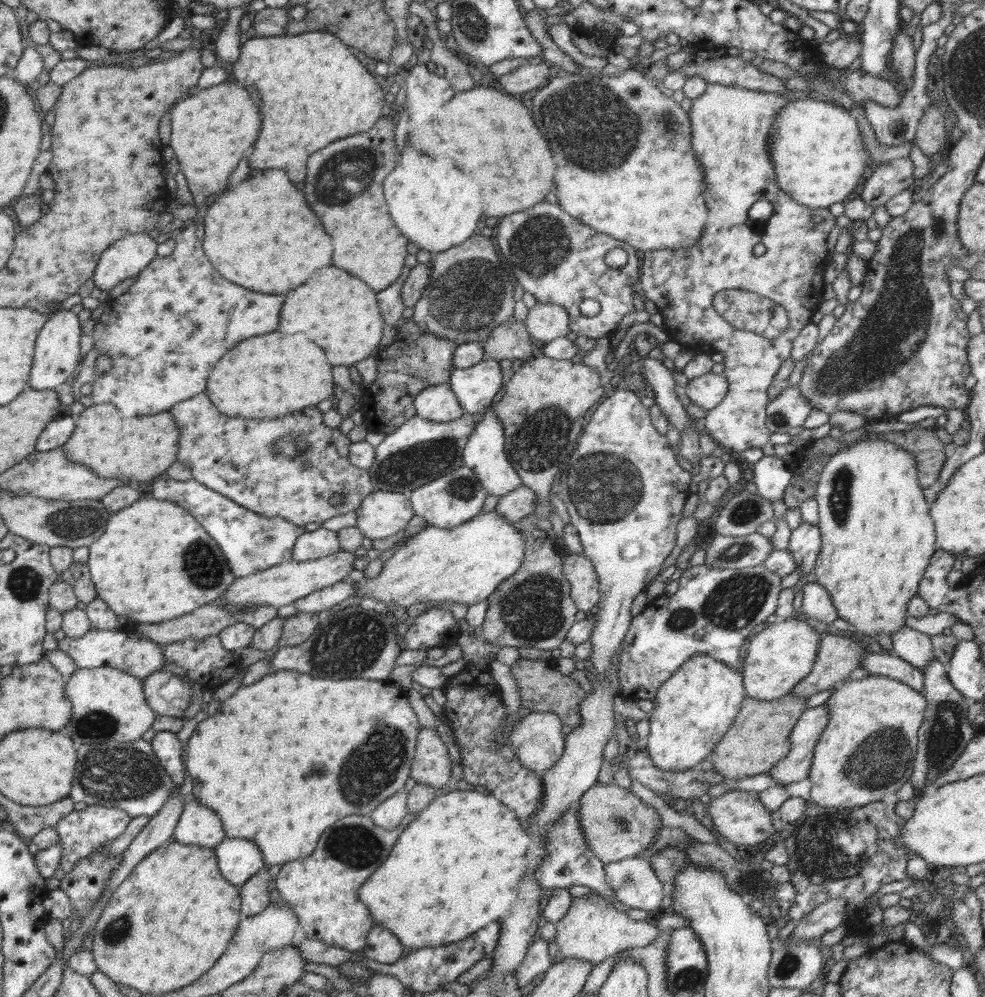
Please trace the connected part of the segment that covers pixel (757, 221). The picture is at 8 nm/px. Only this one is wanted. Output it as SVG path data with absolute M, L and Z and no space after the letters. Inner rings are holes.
M708 83L706 91L692 99L689 111L692 123L693 148L697 160L706 168L706 182L702 196L708 204L708 226L698 240L678 253L646 251L642 260L639 280L648 300L657 306L664 318L664 329L670 340L679 343L684 349L695 353L724 353L724 375L728 379L728 392L706 416L706 432L718 444L730 449L738 456L742 450L764 447L768 444L771 432L766 423L766 408L770 401L768 388L782 363L790 357L792 342L800 330L811 322L813 314L822 302L825 290L825 268L828 260L828 234L836 226L837 218L828 210L814 210L795 202L784 190L778 187L775 165L771 160L769 143L774 120L778 112L792 102L773 92L758 92L736 85ZM727 289L746 290L771 298L785 308L788 314L786 329L774 339L768 339L752 331L736 329L726 322L713 307L716 292Z

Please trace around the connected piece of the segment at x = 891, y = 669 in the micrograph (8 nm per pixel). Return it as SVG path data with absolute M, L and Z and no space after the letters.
M867 652L863 659L863 666L872 676L886 676L910 686L918 693L924 691L923 670L915 668L902 658L893 654L870 654Z

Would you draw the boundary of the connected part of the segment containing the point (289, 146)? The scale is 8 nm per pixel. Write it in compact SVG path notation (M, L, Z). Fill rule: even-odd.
M310 31L299 35L256 37L241 44L238 60L229 67L230 77L240 86L247 84L258 86L262 94L262 108L260 108L262 132L248 160L252 168L258 168L258 170L282 168L288 172L292 182L302 182L306 176L304 162L312 152L328 146L332 140L340 140L350 134L364 132L380 120L381 110L386 103L384 90L348 47L336 35L322 31Z

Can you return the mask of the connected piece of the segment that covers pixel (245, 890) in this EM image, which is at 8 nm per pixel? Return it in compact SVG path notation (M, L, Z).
M260 870L239 886L243 917L254 916L270 905L269 891L272 887L272 880L268 871Z

